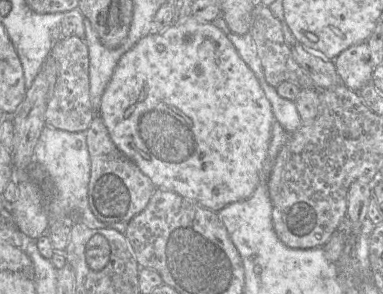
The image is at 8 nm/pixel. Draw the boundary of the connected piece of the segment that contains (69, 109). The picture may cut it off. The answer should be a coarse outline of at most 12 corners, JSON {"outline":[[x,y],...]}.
{"outline":[[73,35],[49,55],[58,76],[45,125],[86,131],[95,117],[88,46]]}

